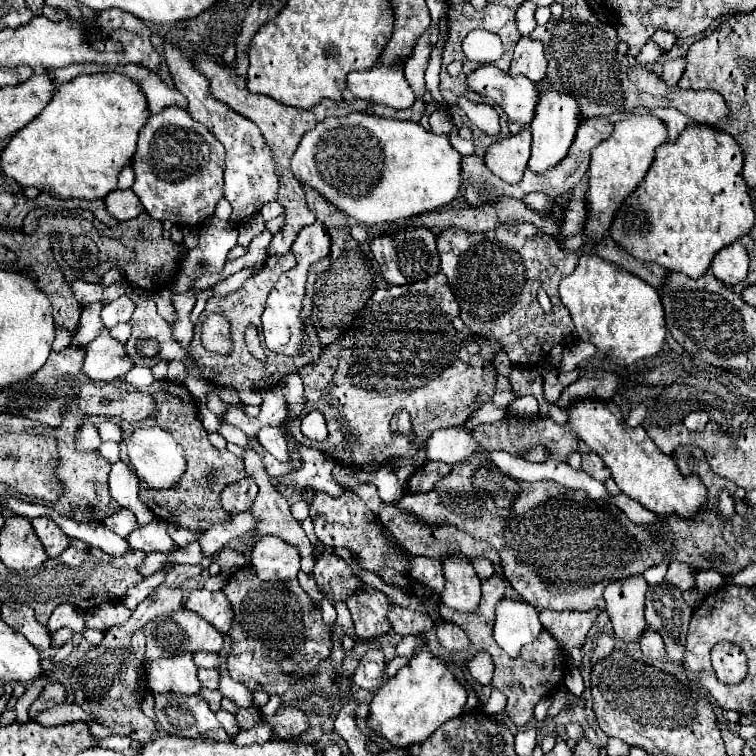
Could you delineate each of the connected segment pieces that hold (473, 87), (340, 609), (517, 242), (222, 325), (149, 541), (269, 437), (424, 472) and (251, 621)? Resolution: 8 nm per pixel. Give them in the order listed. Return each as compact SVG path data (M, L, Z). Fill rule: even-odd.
M483 65L467 75L465 85L469 91L493 99L507 113L511 123L529 125L533 121L539 93L535 83L531 83L527 77L511 77L495 65Z
M335 603L333 607L335 607L335 611L337 611L337 625L343 627L343 631L345 631L347 635L355 637L355 633L353 633L353 623L351 623L351 613L347 611L347 605L345 605L345 603Z
M531 223L497 227L485 233L469 233L449 227L439 233L437 249L441 271L447 275L451 291L461 307L463 323L477 335L495 339L505 347L513 365L537 367L555 345L567 347L577 341L569 311L563 307L557 285L579 263L575 251L565 251L547 235L541 235ZM545 287L553 309L545 313L537 303L537 291Z
M210 315L202 325L201 341L207 351L229 355L233 349L233 339L227 319L223 315Z
M153 519L151 523L137 527L127 537L127 541L133 549L139 549L143 553L151 553L151 551L171 553L171 549L175 549L171 537L167 535L167 523L161 519Z
M263 427L257 435L259 443L281 463L291 463L289 449L287 449L287 439L279 427Z
M429 461L425 463L411 479L408 480L409 493L426 493L430 491L441 477L445 477L451 471L451 465Z
M245 565L223 587L223 593L231 601L235 613L229 633L233 647L227 657L227 671L249 691L261 689L269 695L283 695L295 685L295 675L279 671L279 661L291 659L299 663L299 673L307 677L331 655L331 631L321 617L319 605L309 599L299 581L261 581L255 569Z

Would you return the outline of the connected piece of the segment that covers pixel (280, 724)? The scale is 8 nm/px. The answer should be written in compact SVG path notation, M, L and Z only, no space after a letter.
M279 707L279 711L269 717L269 725L277 739L295 739L307 729L309 717L295 707Z

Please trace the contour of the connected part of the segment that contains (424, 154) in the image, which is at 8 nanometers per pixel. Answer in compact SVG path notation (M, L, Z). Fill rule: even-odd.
M351 113L347 117L329 117L307 131L291 159L295 177L319 191L329 203L363 225L383 225L407 221L415 215L449 205L461 185L461 155L451 147L447 135L425 131L419 123L385 119L367 113Z

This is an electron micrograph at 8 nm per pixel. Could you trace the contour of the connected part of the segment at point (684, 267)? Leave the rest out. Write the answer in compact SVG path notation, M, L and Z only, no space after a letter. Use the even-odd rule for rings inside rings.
M689 125L673 143L663 143L655 151L655 161L637 191L631 193L617 209L609 235L627 253L637 259L653 261L669 271L681 271L689 277L705 275L715 253L729 243L747 235L755 225L749 187L743 179L743 149L725 131L713 125Z

